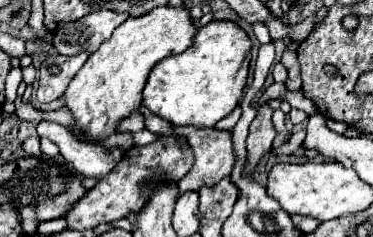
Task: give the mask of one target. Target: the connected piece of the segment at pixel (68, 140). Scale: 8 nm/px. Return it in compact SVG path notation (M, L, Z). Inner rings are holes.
M41 121L37 125L37 133L40 137L47 137L58 145L62 157L72 163L72 167L82 177L106 177L122 159L122 149L106 149L98 143L88 143L82 139L76 139L66 127L51 122Z

